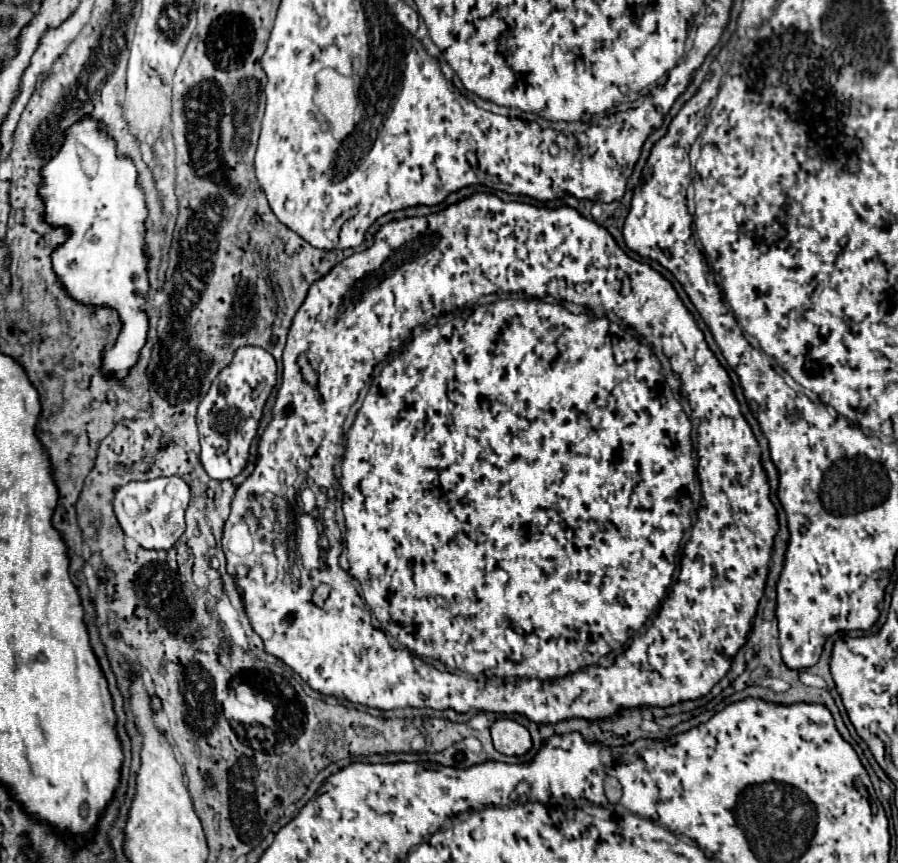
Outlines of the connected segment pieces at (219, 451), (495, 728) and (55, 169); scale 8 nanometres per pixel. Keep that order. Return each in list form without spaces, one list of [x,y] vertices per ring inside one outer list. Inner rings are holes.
[[[262,347],[236,349],[232,363],[226,365],[198,405],[196,423],[200,433],[200,461],[204,471],[218,481],[236,477],[248,461],[248,447],[256,437],[264,403],[276,385],[276,361]]]
[[[498,719],[492,725],[492,741],[496,751],[510,755],[510,757],[520,757],[530,751],[532,739],[526,727],[512,719]]]
[[[84,117],[80,123],[70,127],[66,143],[64,147],[60,147],[58,155],[50,159],[46,167],[42,167],[42,187],[40,187],[40,193],[46,201],[46,221],[50,221],[50,225],[70,227],[68,241],[52,253],[52,267],[60,277],[62,285],[76,301],[92,305],[110,305],[120,313],[122,331],[114,347],[104,351],[102,359],[102,369],[110,371],[118,379],[126,377],[128,369],[138,361],[140,349],[146,343],[148,333],[148,317],[146,313],[142,313],[142,305],[148,291],[146,279],[148,257],[144,255],[144,219],[148,215],[148,209],[136,177],[138,173],[134,163],[130,159],[116,157],[112,137],[102,127],[98,127],[96,121]]]

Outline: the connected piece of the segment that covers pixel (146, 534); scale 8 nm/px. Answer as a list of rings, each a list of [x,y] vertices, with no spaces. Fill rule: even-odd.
[[[160,477],[152,481],[130,481],[120,487],[114,501],[114,513],[126,533],[146,549],[172,549],[186,529],[184,511],[188,507],[190,489],[180,477]],[[172,493],[180,501],[172,501]]]

